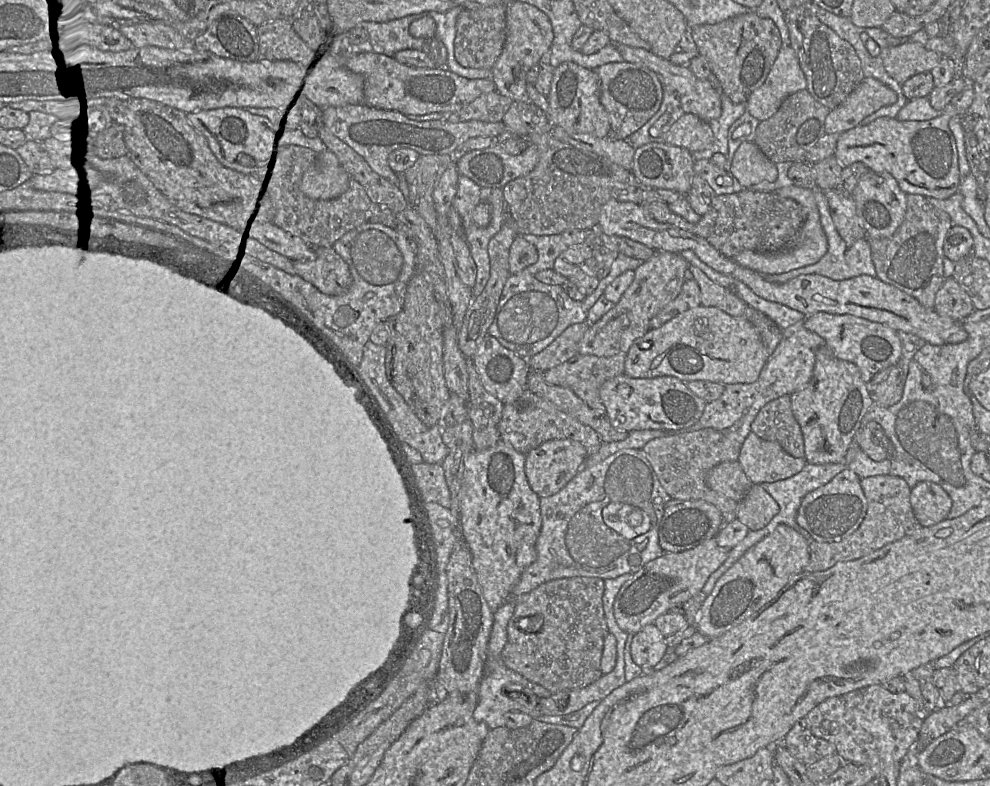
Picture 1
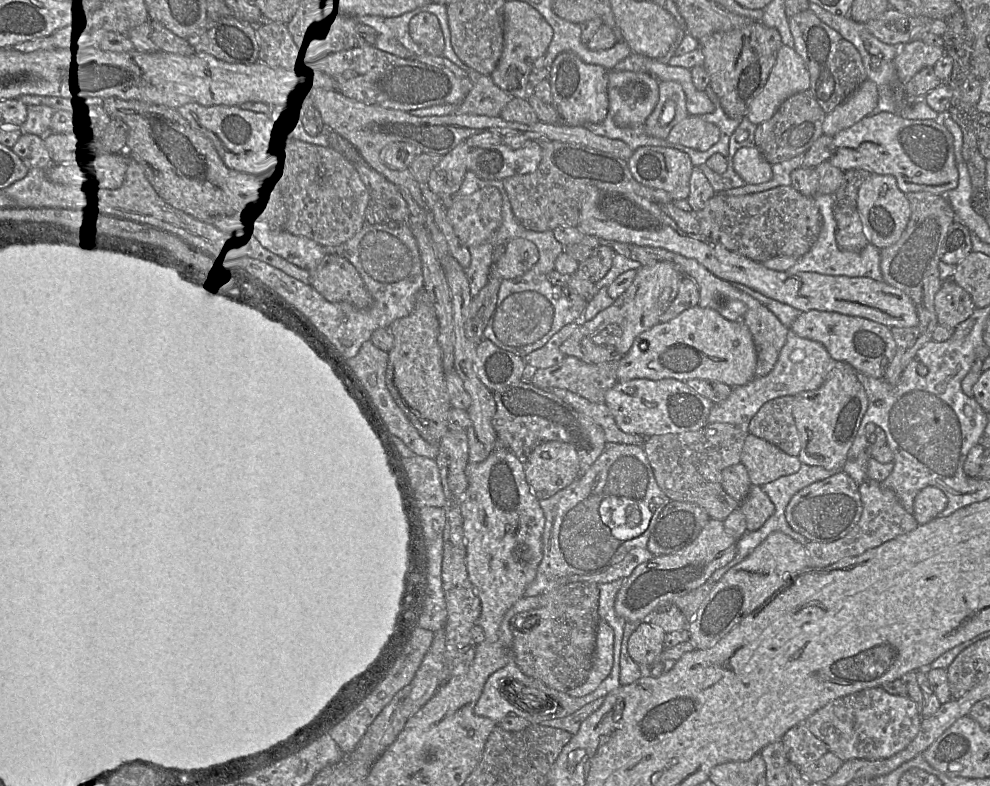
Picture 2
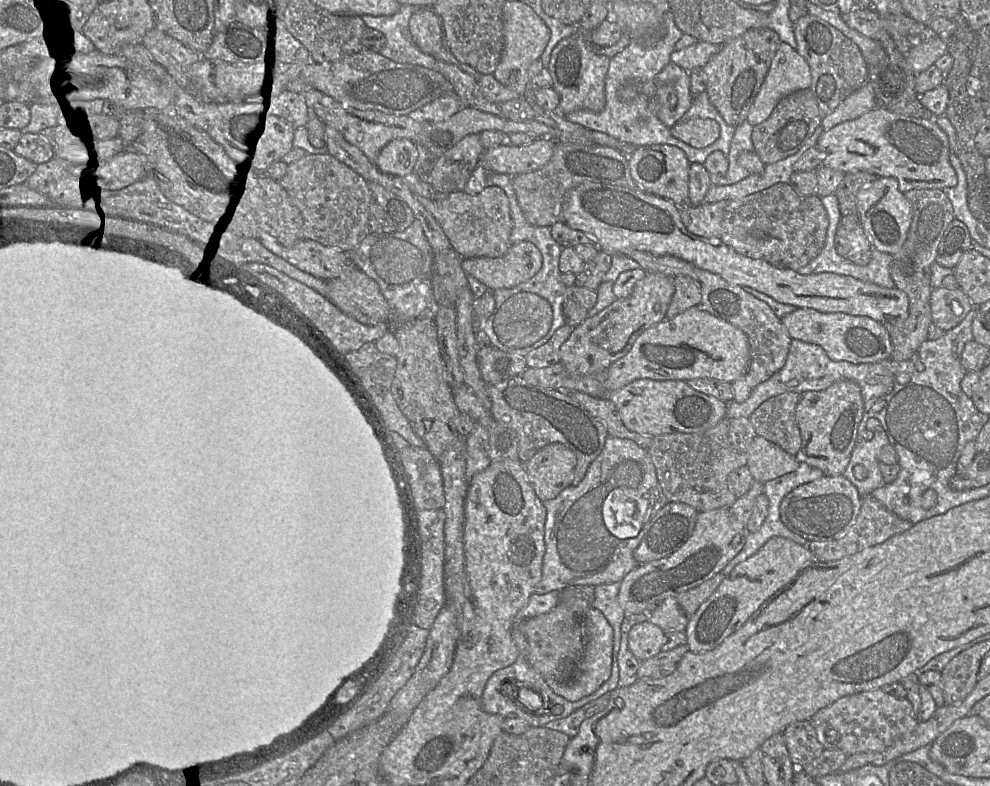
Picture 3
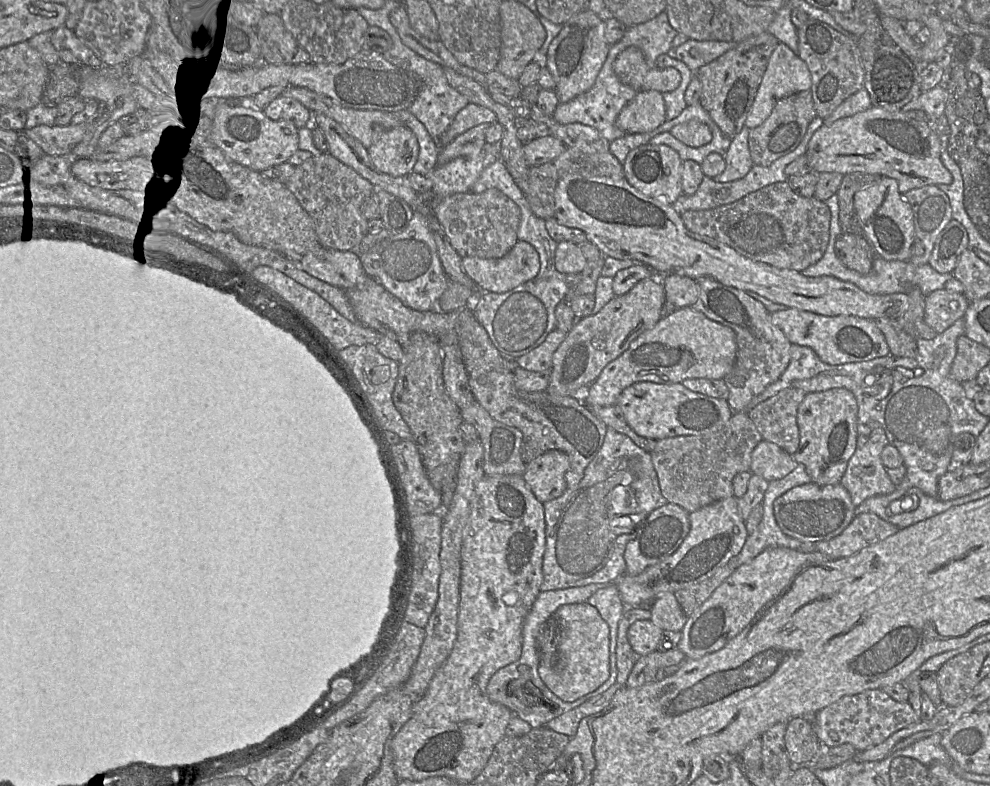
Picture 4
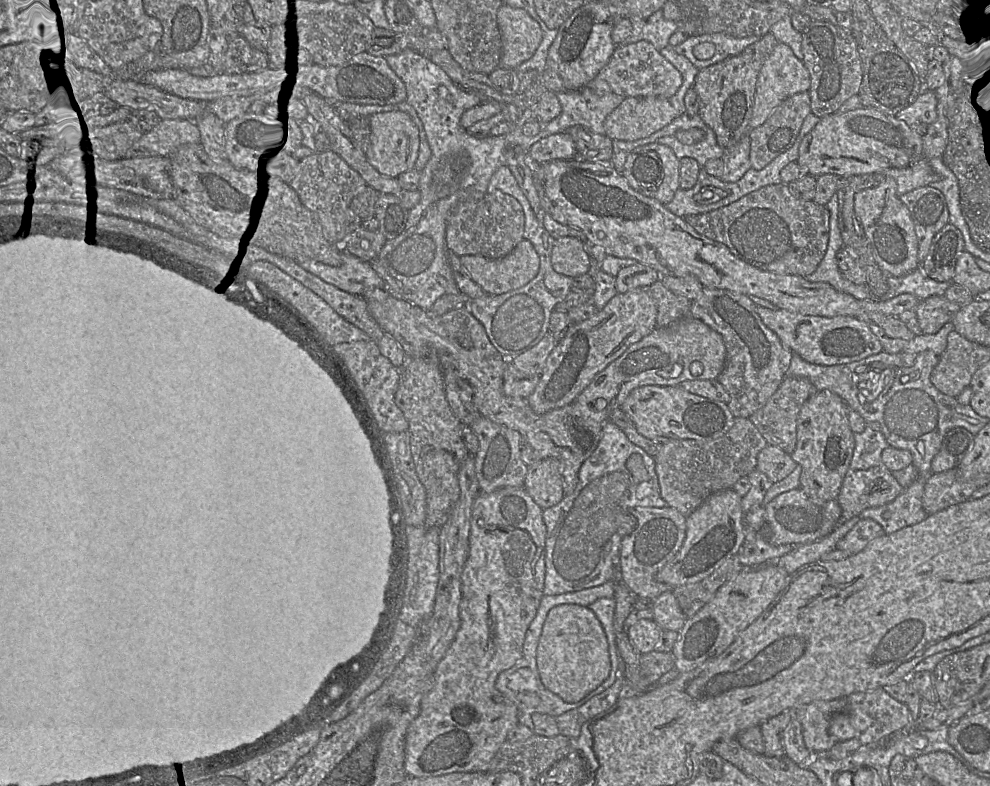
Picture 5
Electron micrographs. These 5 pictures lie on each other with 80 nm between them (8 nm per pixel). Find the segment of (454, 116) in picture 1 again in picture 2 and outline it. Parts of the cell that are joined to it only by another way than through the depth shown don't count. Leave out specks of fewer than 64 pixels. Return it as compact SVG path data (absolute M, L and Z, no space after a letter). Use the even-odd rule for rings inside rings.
M480 74L473 87L458 104L453 114L474 114L490 117L500 116L503 108L513 96L500 89L490 75Z

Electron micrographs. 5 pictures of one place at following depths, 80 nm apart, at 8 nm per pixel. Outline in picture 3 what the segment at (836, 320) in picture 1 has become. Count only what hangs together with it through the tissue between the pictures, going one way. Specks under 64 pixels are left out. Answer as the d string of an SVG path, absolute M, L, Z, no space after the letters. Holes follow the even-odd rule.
M797 308L780 318L791 339L817 344L833 361L854 364L875 363L891 359L892 343L886 327L868 316L843 312L820 312L812 308Z

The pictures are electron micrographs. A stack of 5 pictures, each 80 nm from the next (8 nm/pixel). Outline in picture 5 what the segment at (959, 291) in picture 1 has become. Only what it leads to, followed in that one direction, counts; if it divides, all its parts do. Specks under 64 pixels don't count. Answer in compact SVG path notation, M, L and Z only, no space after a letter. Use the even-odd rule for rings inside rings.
M934 295L920 300L915 312L922 333L937 333L947 322L953 320L960 308L960 305L949 301L944 295Z

